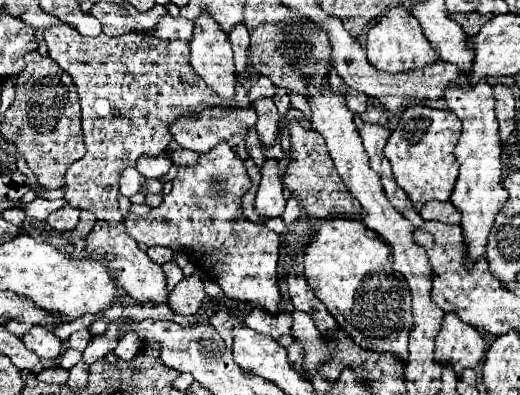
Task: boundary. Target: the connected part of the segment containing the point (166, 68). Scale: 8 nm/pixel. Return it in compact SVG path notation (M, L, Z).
M57 24L45 30L45 42L49 46L49 56L73 78L81 102L83 118L83 142L85 156L77 160L65 174L65 194L63 198L77 210L89 210L99 220L109 224L119 224L123 220L119 212L119 176L125 168L135 166L143 154L157 156L165 152L171 142L167 124L189 112L199 112L205 106L217 104L217 96L203 78L193 72L189 64L189 42L187 40L159 40L149 32L133 32L119 38L109 38L105 34L97 38L81 36L73 26Z

